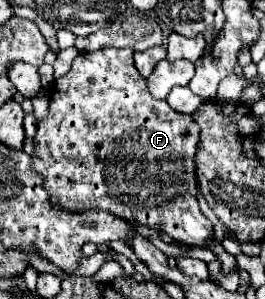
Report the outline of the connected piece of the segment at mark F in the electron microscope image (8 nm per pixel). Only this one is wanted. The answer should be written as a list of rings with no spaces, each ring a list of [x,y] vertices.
[[[103,48],[97,52],[81,52],[71,70],[57,78],[49,98],[49,114],[39,120],[33,138],[35,150],[31,166],[43,176],[49,202],[61,210],[105,210],[147,228],[159,230],[181,244],[203,246],[213,238],[211,222],[201,214],[195,190],[195,152],[199,130],[193,116],[175,112],[165,100],[149,94],[147,82],[135,68],[133,50]]]

